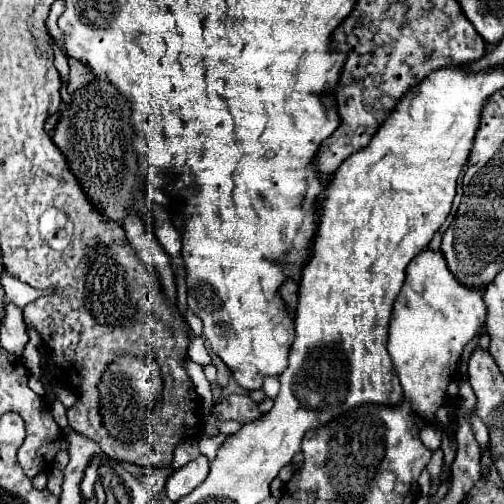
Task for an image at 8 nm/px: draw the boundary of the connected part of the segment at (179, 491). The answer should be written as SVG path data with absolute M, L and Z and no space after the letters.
M198 456L196 460L188 462L186 466L176 470L168 478L168 482L166 482L166 496L172 502L178 502L186 494L190 494L196 486L200 486L204 482L206 474L208 474L208 458L206 456Z

